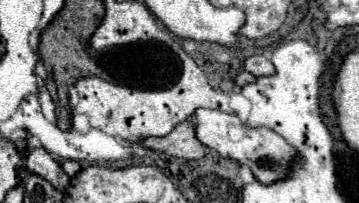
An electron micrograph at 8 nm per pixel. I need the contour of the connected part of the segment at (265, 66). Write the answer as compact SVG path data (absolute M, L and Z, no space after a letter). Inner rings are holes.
M250 55L244 59L244 69L256 77L264 77L264 75L272 75L272 63L264 57L264 55Z

